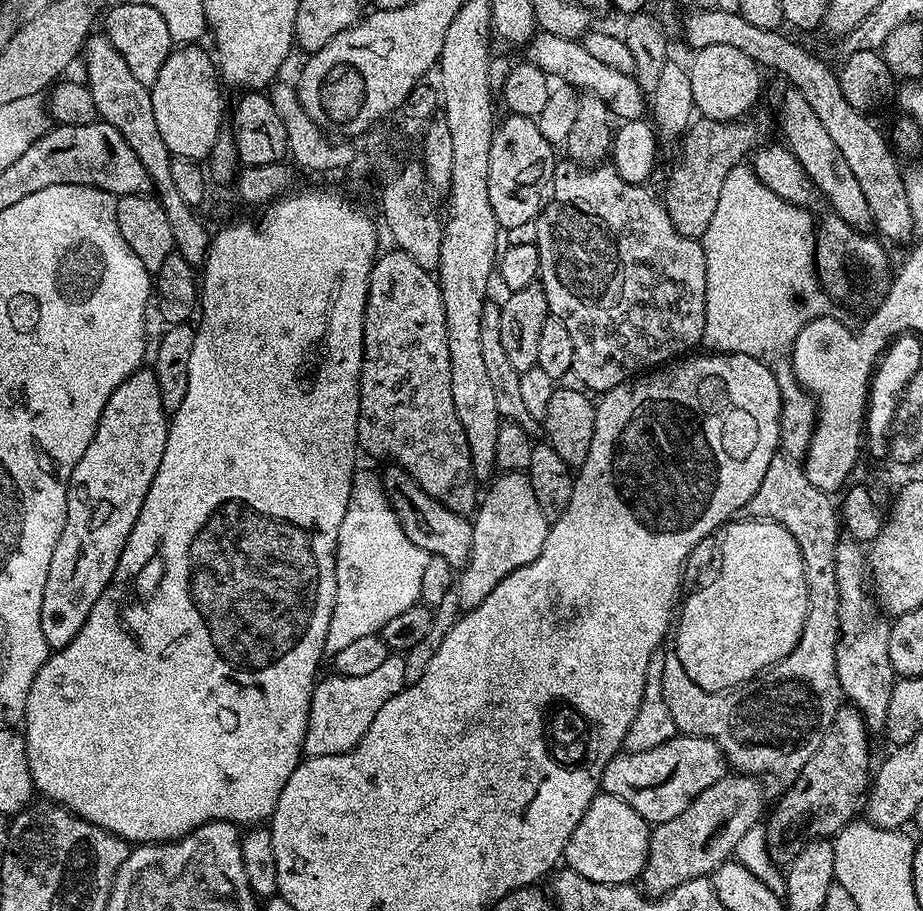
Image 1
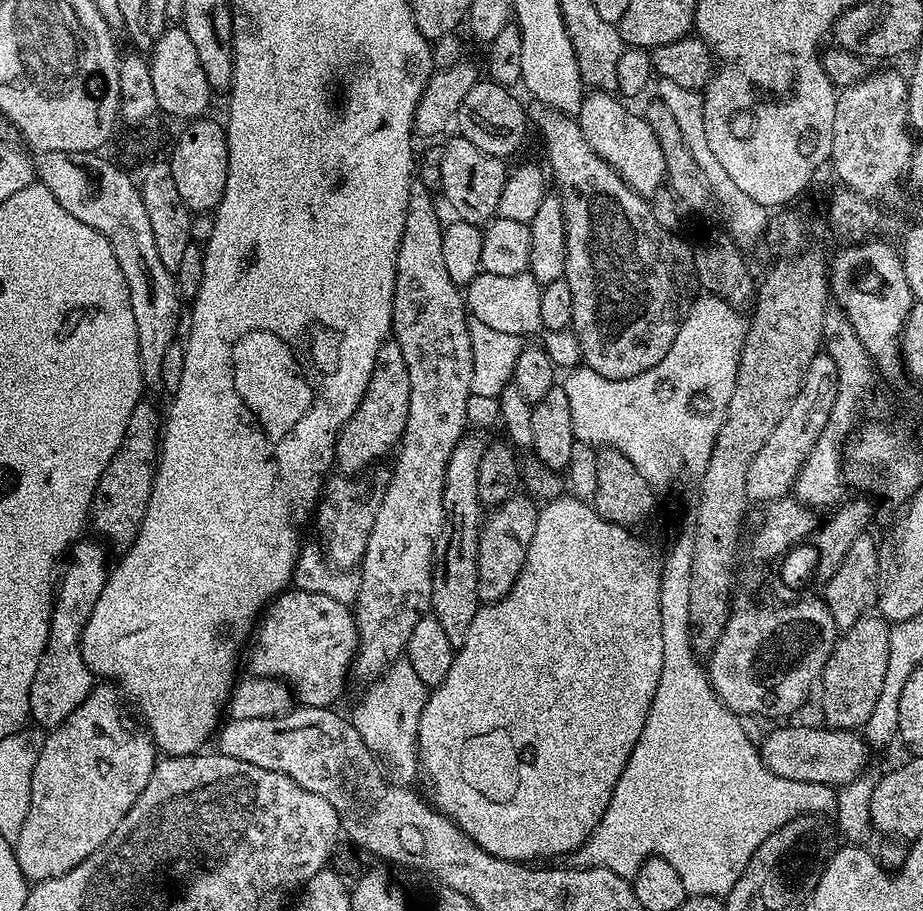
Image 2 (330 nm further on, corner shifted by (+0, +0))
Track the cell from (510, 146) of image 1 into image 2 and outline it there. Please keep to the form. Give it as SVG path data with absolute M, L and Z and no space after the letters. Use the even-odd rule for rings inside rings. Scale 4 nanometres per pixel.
M459 134L453 135L454 138L448 145L443 145L440 157L442 158L442 196L448 199L448 204L457 213L459 219L466 223L472 223L477 226L483 225L497 215L499 199L502 198L503 186L508 181L509 173L504 170L505 161L499 156L491 156L482 150L478 150L478 146L474 146L474 142L470 142L464 136Z

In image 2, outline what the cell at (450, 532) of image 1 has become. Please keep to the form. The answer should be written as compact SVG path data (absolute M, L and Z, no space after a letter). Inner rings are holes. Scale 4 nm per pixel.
M386 342L376 352L374 370L367 381L366 394L362 402L358 402L358 410L348 413L344 429L336 440L334 464L341 476L356 478L364 474L359 472L366 471L375 460L382 459L388 451L391 453L404 435L410 398L410 374L406 374L406 362L396 343Z

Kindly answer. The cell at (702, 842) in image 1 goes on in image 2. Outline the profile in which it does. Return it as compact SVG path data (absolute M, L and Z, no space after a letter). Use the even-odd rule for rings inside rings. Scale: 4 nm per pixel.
M865 614L837 639L818 681L820 712L829 728L863 729L870 718L878 694L882 694L882 678L886 678L886 662L890 662L890 624L879 614Z

